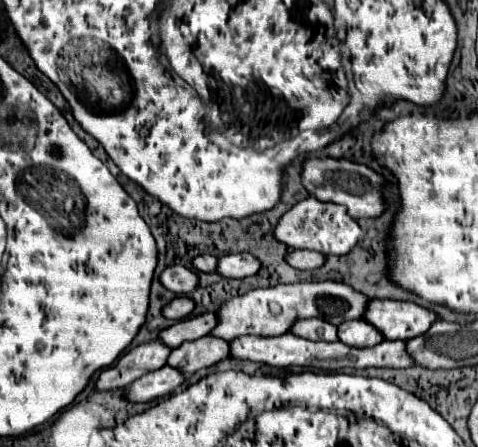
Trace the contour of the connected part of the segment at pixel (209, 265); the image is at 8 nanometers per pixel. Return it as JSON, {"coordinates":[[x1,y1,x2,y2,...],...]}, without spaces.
{"coordinates":[[201,254,193,260,193,268,199,272,215,272,217,270,217,256]]}

